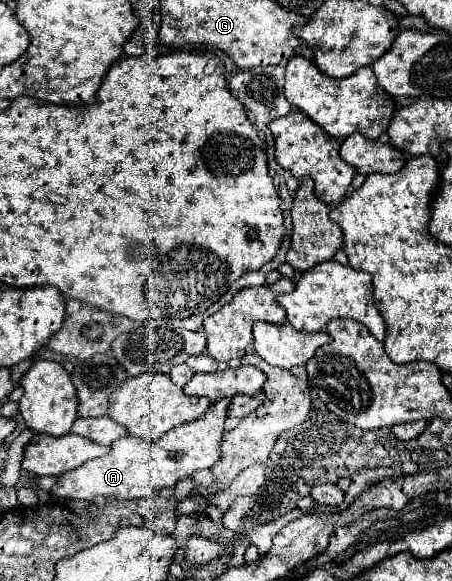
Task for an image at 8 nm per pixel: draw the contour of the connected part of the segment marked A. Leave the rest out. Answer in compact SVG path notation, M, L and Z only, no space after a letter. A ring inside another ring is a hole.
M221 398L219 402L209 406L203 418L169 430L157 442L149 442L137 436L115 440L107 456L95 458L71 472L61 474L51 488L51 496L89 502L97 500L99 496L115 500L147 498L165 488L171 488L177 480L191 478L195 470L211 468L219 460L219 442L223 436L223 422L227 418L225 412L229 402L229 398Z

